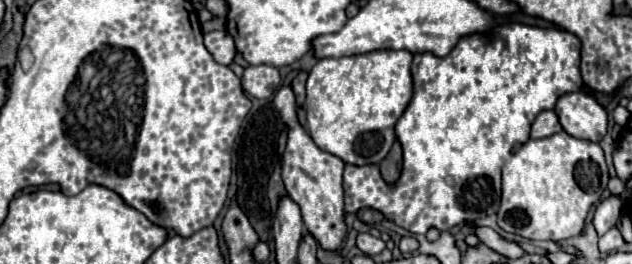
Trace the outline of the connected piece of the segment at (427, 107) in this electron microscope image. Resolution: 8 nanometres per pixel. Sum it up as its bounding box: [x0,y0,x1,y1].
[343,24,583,234]

